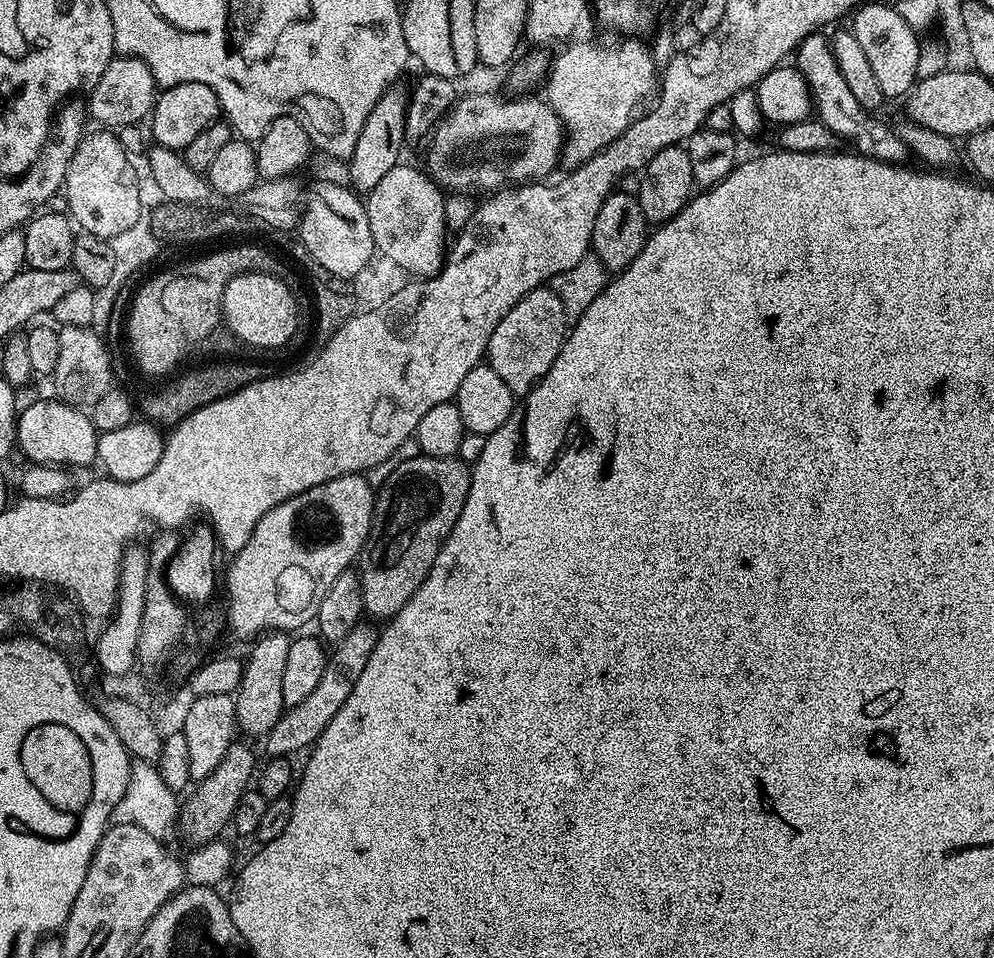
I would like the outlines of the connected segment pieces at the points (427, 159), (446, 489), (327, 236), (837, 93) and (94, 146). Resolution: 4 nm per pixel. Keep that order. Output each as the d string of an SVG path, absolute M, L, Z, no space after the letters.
M488 93L488 94L468 94L461 95L447 112L439 119L439 123L432 129L430 139L427 141L428 153L424 156L423 167L429 176L440 185L445 193L467 193L477 194L476 192L484 192L480 194L491 194L499 192L509 186L519 186L529 182L539 181L541 178L548 178L552 171L561 163L561 148L564 145L565 130L560 123L560 118L554 110L545 103L543 99L535 100L532 94L520 94L515 98L517 100L507 100L504 94Z
M417 454L414 458L402 462L396 467L394 474L390 474L390 478L386 478L386 482L379 485L374 496L376 505L372 511L372 531L369 532L368 541L364 543L358 557L362 602L369 617L396 616L398 610L402 610L402 606L410 602L418 586L426 582L426 574L430 574L434 558L438 558L450 530L454 530L454 522L458 522L462 514L462 506L466 506L471 485L472 474L469 465L464 465L460 458L423 454Z
M324 180L309 192L307 189L298 221L298 233L305 250L321 264L325 273L352 280L360 270L372 263L376 244L370 234L365 201L351 187L341 184Z
M813 34L801 42L794 53L794 66L802 74L802 78L808 84L812 95L812 106L815 115L834 134L841 136L843 141L852 140L851 147L859 155L869 156L875 160L881 160L887 164L900 164L909 159L908 148L898 138L895 127L883 124L875 120L875 115L870 114L869 109L858 106L858 98L854 98L854 90L846 86L842 78L842 70L838 70L838 62L832 53L832 46L827 35Z
M89 131L70 158L64 179L62 196L68 199L67 211L77 225L89 236L101 236L109 241L114 235L125 235L142 215L140 208L140 180L136 177L133 157L122 150L116 132Z

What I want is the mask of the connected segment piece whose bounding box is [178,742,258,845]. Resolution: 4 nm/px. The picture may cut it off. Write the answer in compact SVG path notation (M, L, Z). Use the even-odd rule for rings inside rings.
M233 742L228 748L226 758L218 762L218 770L199 781L197 788L200 789L188 801L183 801L178 820L182 828L184 824L185 830L196 839L197 845L217 839L221 835L220 831L229 827L234 806L238 806L238 798L242 798L242 794L249 787L257 768L258 763L256 764L256 756L252 753L251 746Z

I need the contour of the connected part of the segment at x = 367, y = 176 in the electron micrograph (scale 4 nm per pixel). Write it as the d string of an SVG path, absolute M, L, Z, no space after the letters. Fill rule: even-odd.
M389 86L374 106L374 110L370 110L370 114L366 118L366 126L362 126L362 134L358 134L358 142L346 161L349 180L347 183L357 193L372 192L374 186L378 186L378 182L382 182L382 177L390 174L390 170L394 170L394 166L401 163L400 151L406 146L409 93L405 89L396 87L400 86Z

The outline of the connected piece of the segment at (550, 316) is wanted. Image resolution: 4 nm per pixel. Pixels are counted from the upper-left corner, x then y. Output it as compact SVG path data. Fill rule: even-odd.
M541 286L526 294L494 326L494 334L490 334L490 342L486 353L486 362L510 386L513 397L523 398L529 390L554 366L554 358L558 358L560 348L564 345L566 335L566 317L560 305L558 294L548 286Z

